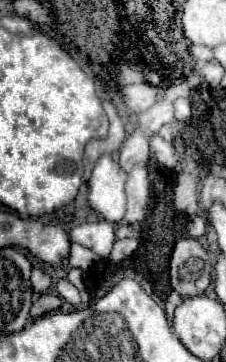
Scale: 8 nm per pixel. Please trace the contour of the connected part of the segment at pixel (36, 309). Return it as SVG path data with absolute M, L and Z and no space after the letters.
M45 293L45 295L35 299L35 303L31 307L31 317L37 319L37 317L41 317L41 315L45 315L49 311L55 311L59 307L61 307L61 297L53 295L53 293Z

